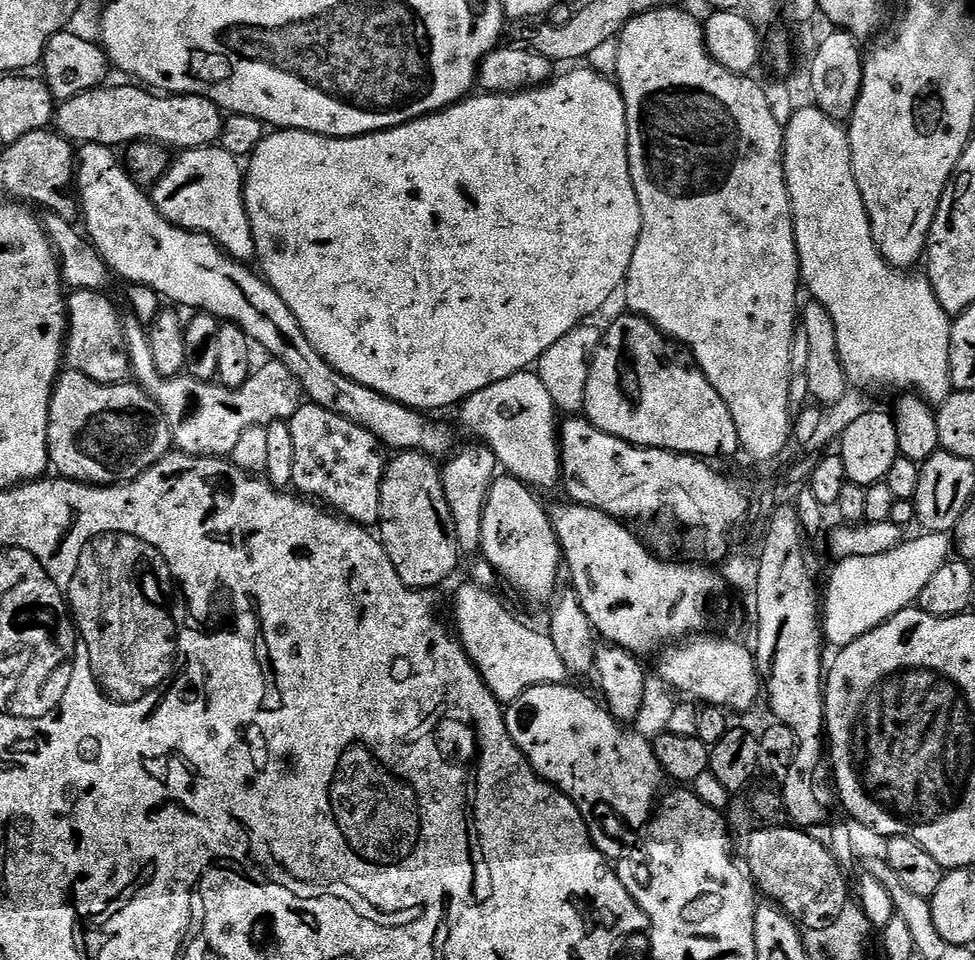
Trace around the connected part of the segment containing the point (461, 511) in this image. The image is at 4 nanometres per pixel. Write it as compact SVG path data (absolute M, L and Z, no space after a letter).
M472 442L469 448L460 450L447 461L448 465L443 465L440 477L446 490L446 502L450 502L450 514L454 514L454 530L458 534L460 551L476 554L480 552L482 542L482 514L486 510L490 486L498 475L498 465L495 454L483 443Z

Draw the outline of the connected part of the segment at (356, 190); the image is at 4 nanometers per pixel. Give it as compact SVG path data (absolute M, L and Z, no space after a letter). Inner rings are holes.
M576 66L573 72L565 76L557 75L539 87L527 88L519 92L501 92L500 95L477 94L469 95L458 104L452 104L449 108L443 108L432 116L423 116L417 120L411 120L397 128L387 128L385 132L371 132L365 136L319 136L317 132L303 132L297 128L272 130L265 135L262 143L252 151L252 155L246 164L244 177L244 205L246 214L250 218L250 230L256 243L255 259L260 260L258 265L269 286L290 306L290 314L298 318L298 326L310 338L310 346L318 350L320 357L338 374L342 374L348 380L358 382L378 394L382 394L394 403L400 403L404 407L416 409L423 414L432 414L435 408L455 409L467 396L476 394L478 390L484 390L496 382L510 378L512 374L529 371L570 330L585 323L592 315L611 298L612 295L621 291L626 274L630 270L630 258L634 258L634 246L638 246L638 238L642 234L642 210L638 206L638 194L634 194L634 182L630 178L630 162L628 161L628 119L626 118L626 102L622 98L619 87L607 75L600 75L588 66Z

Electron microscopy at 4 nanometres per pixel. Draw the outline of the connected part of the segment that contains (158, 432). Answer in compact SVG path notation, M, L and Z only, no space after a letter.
M61 371L48 407L48 454L54 458L54 468L60 471L57 473L63 479L97 486L129 484L134 478L150 470L150 466L167 456L173 448L170 422L162 414L158 402L154 402L152 395L139 384L99 384L94 382L94 378L86 378L86 374Z

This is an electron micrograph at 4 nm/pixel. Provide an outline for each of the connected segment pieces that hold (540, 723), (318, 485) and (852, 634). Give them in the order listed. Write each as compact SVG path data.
M568 682L543 684L526 690L526 694L504 708L506 730L540 778L553 784L558 791L570 797L574 806L578 806L582 818L588 823L588 832L594 846L604 856L612 858L615 857L615 852L623 850L624 844L620 839L627 828L643 829L649 823L661 795L660 763L651 743L645 742L636 734L627 736L620 729L623 728L621 721L615 720L599 699L591 700L586 693L579 692L570 685Z
M311 402L301 404L287 423L294 440L291 487L301 497L311 498L347 520L365 526L375 525L380 519L386 467L386 449L378 438L362 426Z
M924 532L911 540L905 539L886 554L870 558L846 558L839 561L828 580L828 593L822 596L822 631L833 649L844 648L862 638L882 622L886 622L903 608L911 608L919 601L926 582L948 563L954 544L946 532Z

